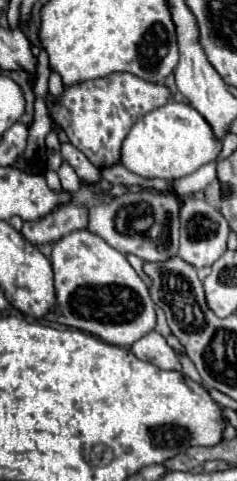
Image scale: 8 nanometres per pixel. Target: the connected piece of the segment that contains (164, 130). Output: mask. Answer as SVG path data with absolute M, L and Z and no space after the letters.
M167 102L139 118L121 144L121 164L143 178L183 178L217 158L221 140L213 136L207 120L189 104Z

